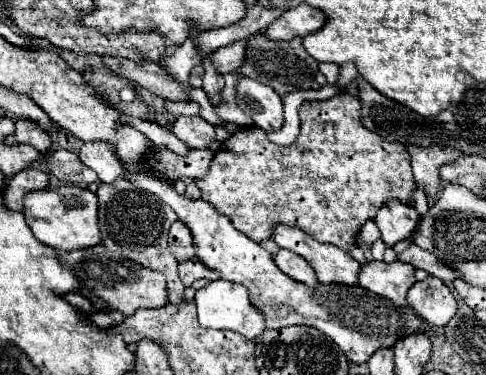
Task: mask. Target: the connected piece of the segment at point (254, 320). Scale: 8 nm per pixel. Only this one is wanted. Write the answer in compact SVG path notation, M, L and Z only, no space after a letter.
M215 280L209 282L205 288L195 292L195 304L197 304L197 316L199 316L199 324L203 328L225 328L225 330L233 330L243 334L245 338L257 338L265 326L263 326L263 316L261 312L257 312L251 302L249 302L249 294L245 290L245 286L241 284L233 284L233 282L225 282L225 280Z

